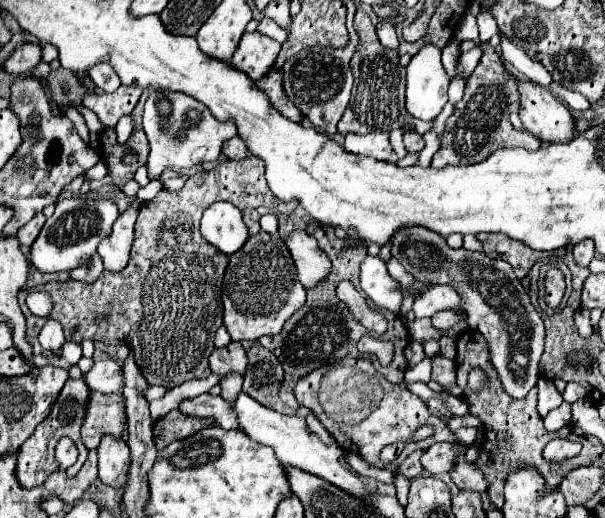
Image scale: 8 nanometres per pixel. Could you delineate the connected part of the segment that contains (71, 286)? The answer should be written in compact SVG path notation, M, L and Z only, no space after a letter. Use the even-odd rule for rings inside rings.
M248 155L244 165L236 161L226 161L212 171L200 171L192 175L182 191L170 193L160 191L152 201L140 205L138 221L136 221L136 239L132 247L132 257L120 273L104 271L96 283L82 281L52 281L42 285L42 291L52 297L52 317L56 319L66 335L66 341L82 343L84 339L102 341L106 345L114 345L118 341L128 343L136 353L136 365L150 385L180 385L190 379L202 379L210 373L208 355L214 349L214 333L222 325L222 277L228 265L228 255L220 253L216 247L208 245L198 229L198 213L202 213L208 205L216 201L227 201L240 211L268 207L270 211L278 211L280 199L276 199L264 179L264 163ZM96 315L104 315L98 323Z

